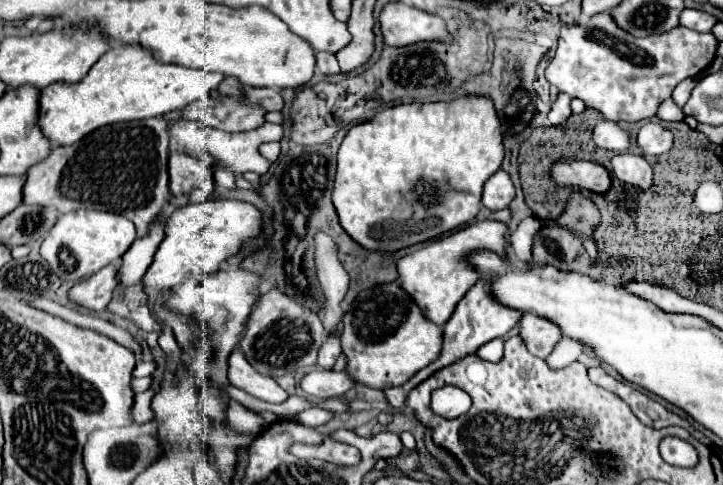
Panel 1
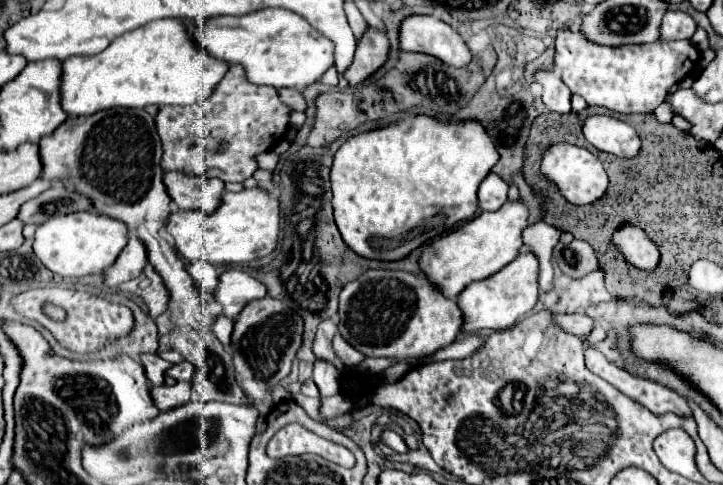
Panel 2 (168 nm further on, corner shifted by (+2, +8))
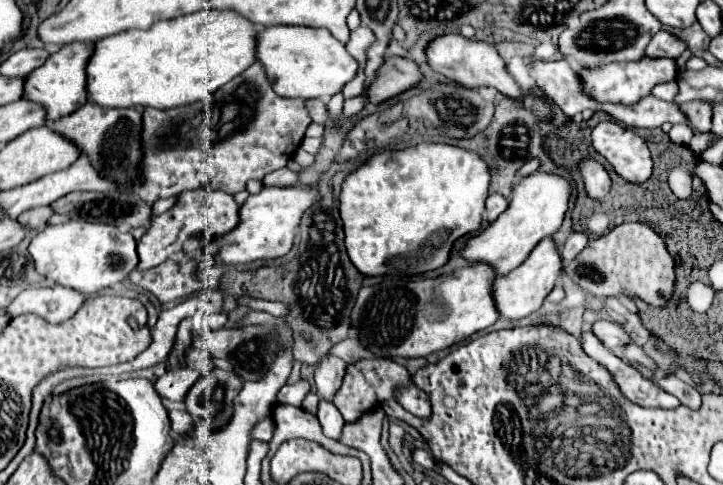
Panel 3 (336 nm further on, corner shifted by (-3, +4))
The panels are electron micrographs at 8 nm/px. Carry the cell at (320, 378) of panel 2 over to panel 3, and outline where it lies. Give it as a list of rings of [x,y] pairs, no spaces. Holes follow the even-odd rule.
[[[322,400],[320,410],[318,410],[318,420],[320,420],[320,426],[322,426],[324,434],[338,442],[340,436],[342,436],[342,426],[344,426],[344,420],[342,420],[338,408],[332,402]]]

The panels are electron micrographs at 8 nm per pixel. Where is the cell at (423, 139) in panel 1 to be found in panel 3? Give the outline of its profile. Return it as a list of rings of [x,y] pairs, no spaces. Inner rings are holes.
[[[418,144],[414,148],[406,148],[400,152],[382,152],[374,154],[360,170],[350,174],[342,186],[340,194],[340,216],[344,222],[344,232],[346,232],[346,250],[352,260],[352,264],[362,272],[364,276],[418,276],[424,272],[432,272],[436,268],[442,268],[450,260],[450,252],[454,248],[454,242],[466,234],[474,234],[482,228],[482,212],[484,212],[484,202],[488,196],[488,182],[490,182],[490,172],[486,162],[468,150],[448,146],[448,144]]]

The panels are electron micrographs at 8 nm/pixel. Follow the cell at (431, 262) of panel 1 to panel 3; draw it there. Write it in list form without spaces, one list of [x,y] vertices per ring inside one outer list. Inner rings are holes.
[[[534,172],[530,176],[520,178],[512,188],[510,206],[498,216],[496,222],[492,222],[488,228],[468,238],[468,246],[462,252],[462,256],[470,260],[472,264],[478,264],[478,262],[490,264],[496,276],[508,274],[510,270],[518,268],[528,258],[528,254],[534,250],[534,246],[542,238],[558,232],[558,228],[562,226],[564,214],[568,210],[570,194],[572,194],[572,186],[564,176]]]

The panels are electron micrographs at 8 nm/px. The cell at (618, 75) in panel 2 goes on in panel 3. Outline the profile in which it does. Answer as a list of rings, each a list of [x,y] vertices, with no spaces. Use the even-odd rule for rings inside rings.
[[[642,58],[638,62],[612,62],[602,68],[584,70],[582,74],[584,90],[598,102],[614,102],[614,104],[634,104],[642,96],[648,96],[650,90],[660,84],[676,78],[676,60],[670,58]]]

